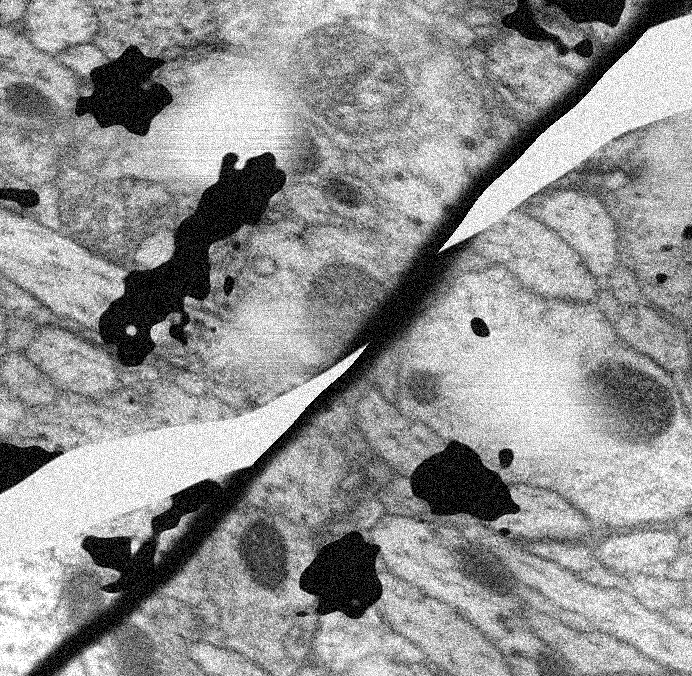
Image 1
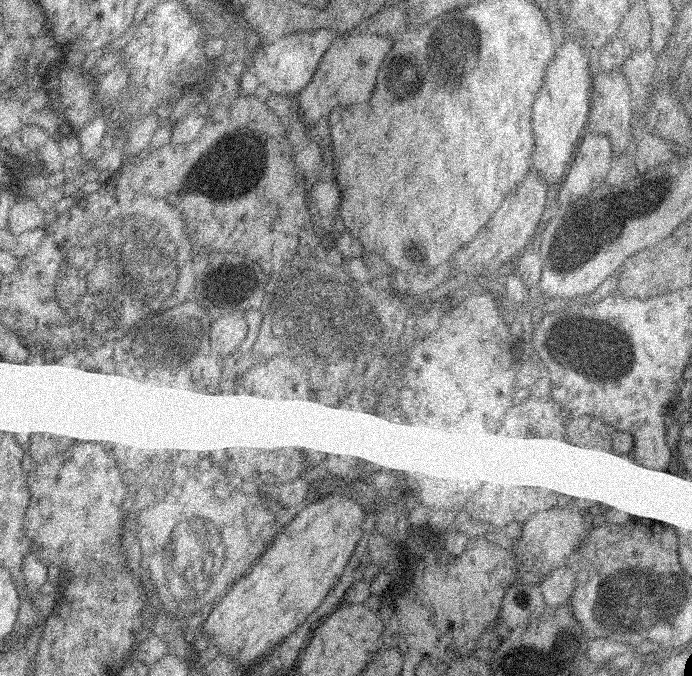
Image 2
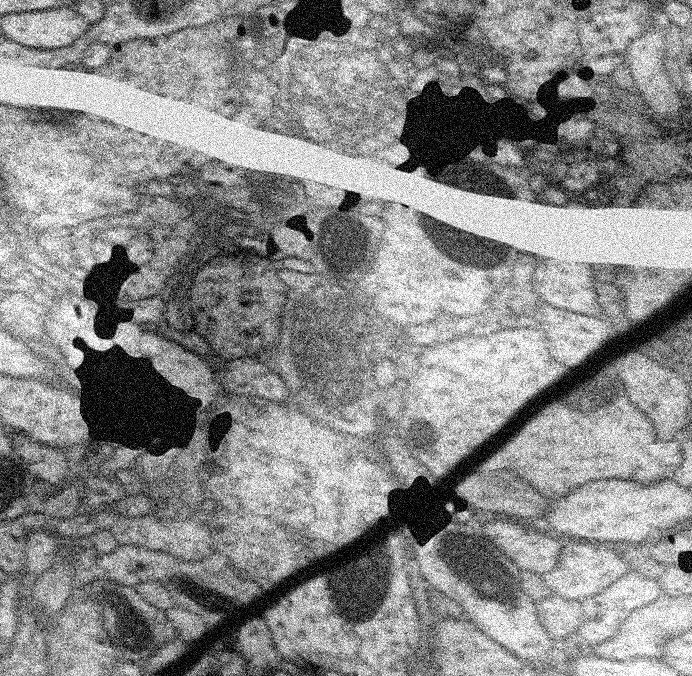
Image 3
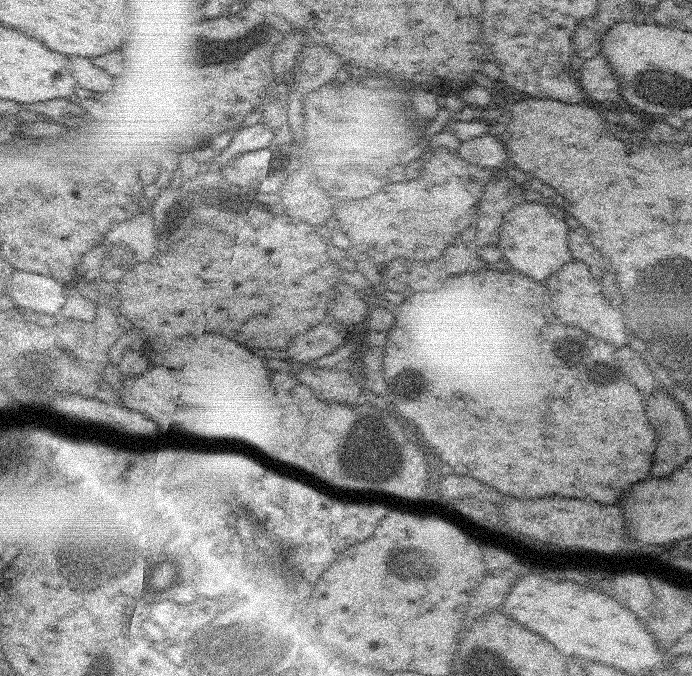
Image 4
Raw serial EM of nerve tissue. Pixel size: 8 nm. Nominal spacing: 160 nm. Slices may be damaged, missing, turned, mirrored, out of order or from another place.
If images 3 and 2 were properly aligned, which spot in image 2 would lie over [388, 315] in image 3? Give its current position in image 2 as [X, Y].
[307, 256]

